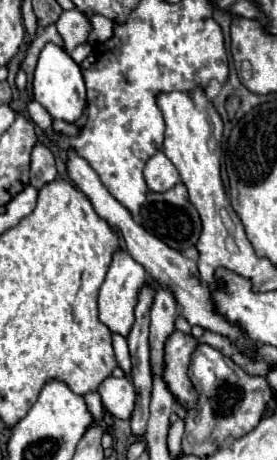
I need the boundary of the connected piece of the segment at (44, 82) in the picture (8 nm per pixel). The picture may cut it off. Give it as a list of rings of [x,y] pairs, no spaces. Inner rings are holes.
[[[47,43],[43,47],[35,69],[35,77],[33,77],[33,95],[35,95],[35,101],[39,101],[53,119],[63,119],[67,123],[73,123],[83,115],[83,107],[85,107],[83,73],[63,47],[55,43]]]

